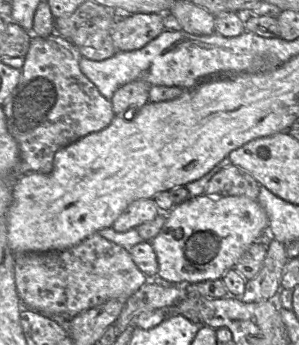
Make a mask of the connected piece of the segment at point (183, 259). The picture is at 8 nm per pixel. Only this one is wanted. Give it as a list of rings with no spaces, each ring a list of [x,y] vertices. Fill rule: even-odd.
[[[202,194],[196,197],[190,197],[185,202],[174,205],[169,212],[164,213],[166,213],[166,221],[159,234],[150,242],[158,261],[158,276],[172,284],[195,284],[205,280],[221,279],[226,271],[234,268],[244,251],[252,243],[261,240],[263,236],[269,233],[269,220],[266,212],[257,200],[252,200],[245,196],[208,196]]]

